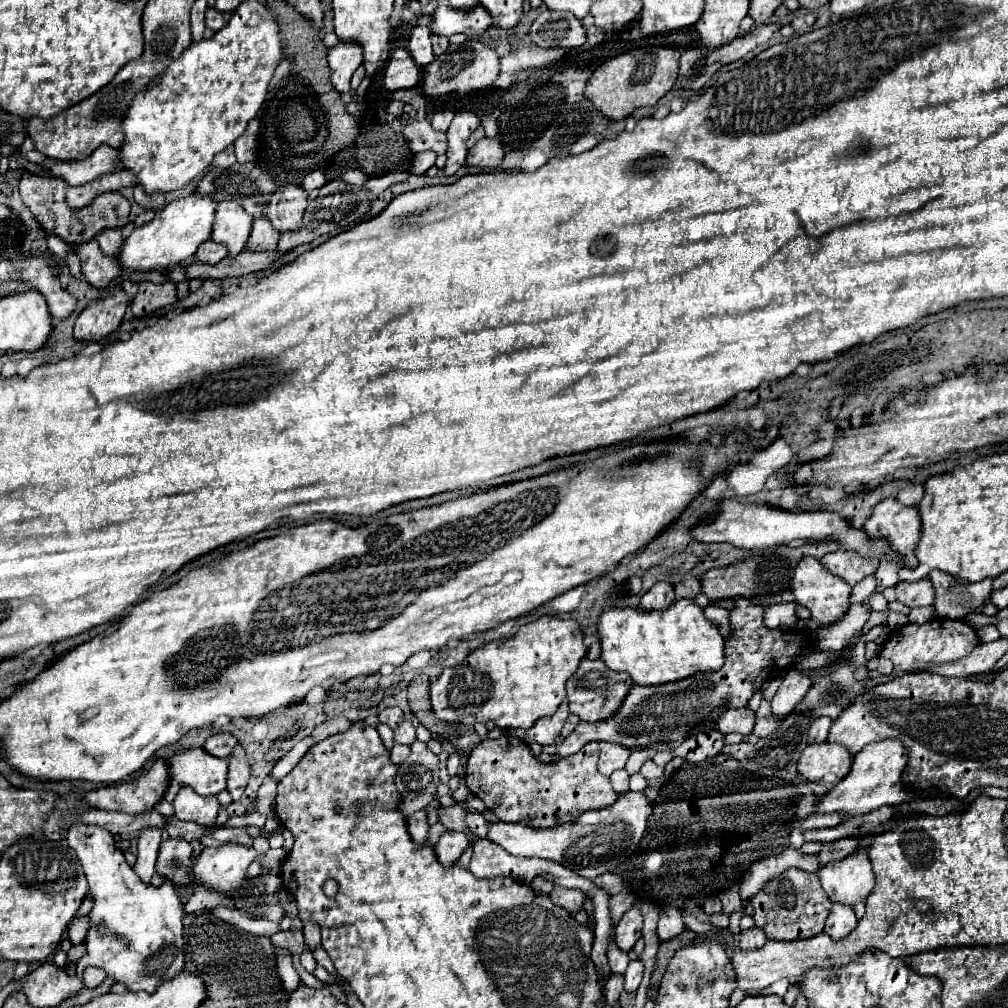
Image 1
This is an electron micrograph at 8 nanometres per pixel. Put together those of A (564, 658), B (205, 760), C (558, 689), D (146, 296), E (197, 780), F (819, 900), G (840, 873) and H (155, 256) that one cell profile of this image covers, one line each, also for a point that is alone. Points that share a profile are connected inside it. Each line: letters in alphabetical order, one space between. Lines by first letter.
A C
B E
D
F
G
H

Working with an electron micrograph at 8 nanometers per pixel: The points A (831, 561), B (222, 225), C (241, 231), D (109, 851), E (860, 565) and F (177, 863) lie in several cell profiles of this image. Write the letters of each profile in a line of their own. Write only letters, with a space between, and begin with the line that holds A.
A E
B C
D
F

